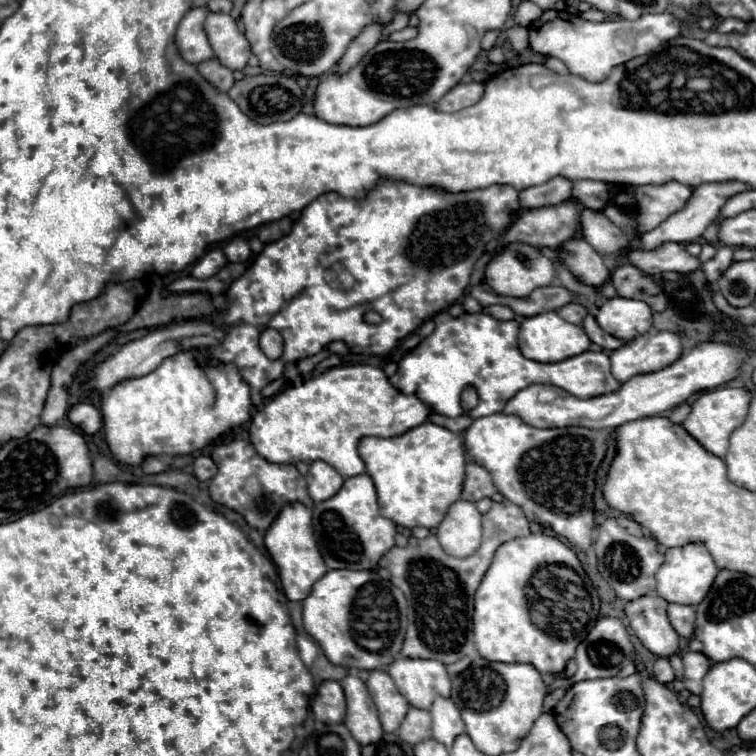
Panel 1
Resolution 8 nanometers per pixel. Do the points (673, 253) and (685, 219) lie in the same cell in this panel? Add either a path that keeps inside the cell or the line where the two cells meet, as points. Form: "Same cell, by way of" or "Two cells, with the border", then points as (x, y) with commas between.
Two cells, with the border (639, 247), (647, 251), (652, 251), (657, 250), (658, 248), (660, 248), (660, 246), (665, 246), (669, 243), (685, 244)

